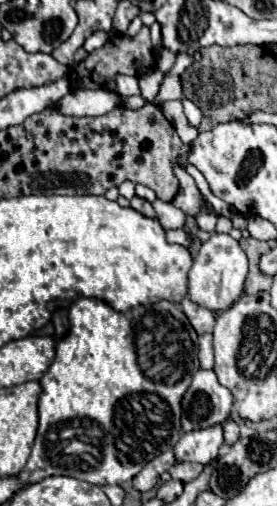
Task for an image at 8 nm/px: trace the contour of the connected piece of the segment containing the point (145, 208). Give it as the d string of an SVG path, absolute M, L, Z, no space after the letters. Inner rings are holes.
M134 196L134 198L130 200L130 208L134 208L134 210L136 210L136 212L140 212L140 214L144 214L146 218L156 218L156 214L154 214L154 210L152 210L150 202L146 202L146 200L138 198L138 196Z

